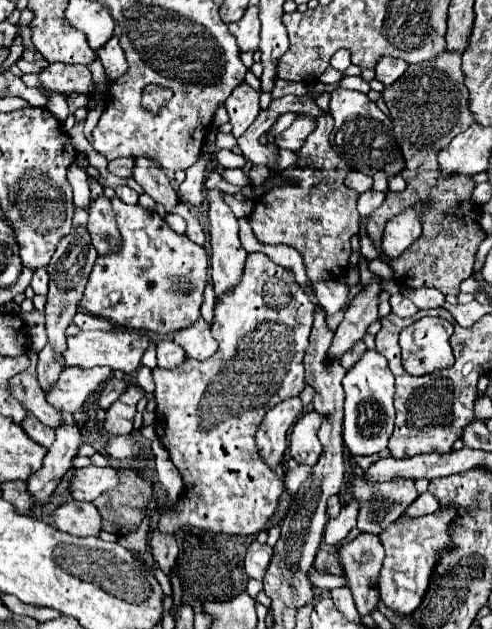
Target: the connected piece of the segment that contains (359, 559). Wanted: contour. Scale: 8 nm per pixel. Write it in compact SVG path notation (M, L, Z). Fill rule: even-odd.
M360 533L356 539L342 545L338 555L358 613L370 613L378 605L380 597L380 589L372 585L378 583L378 573L384 559L384 547L380 543L380 537L372 533Z

